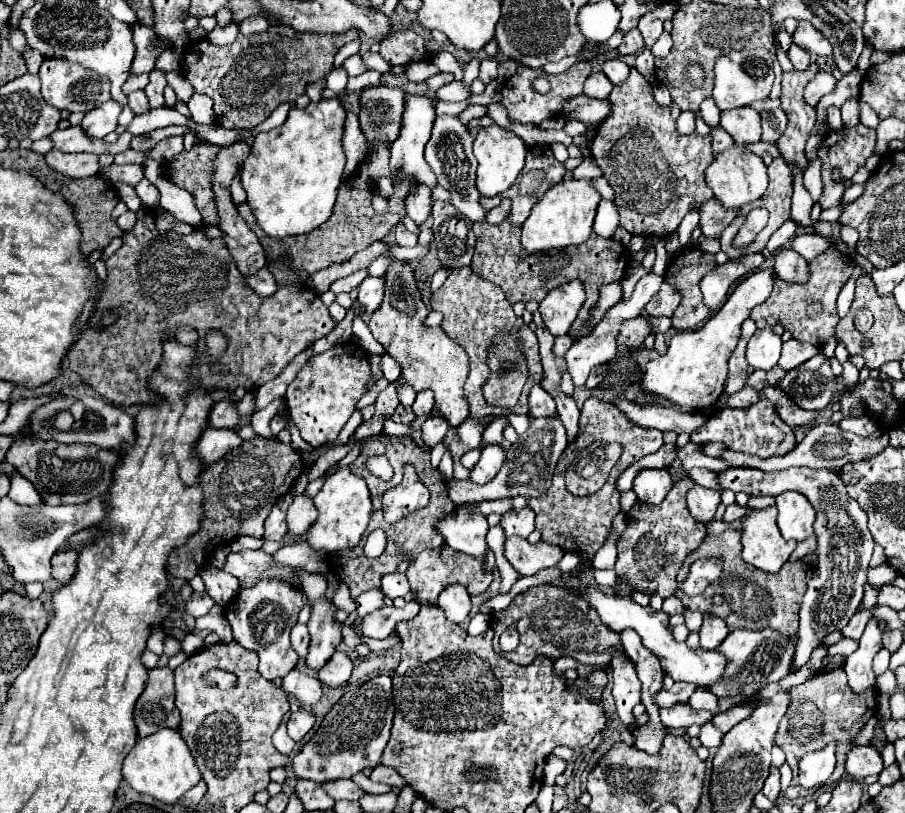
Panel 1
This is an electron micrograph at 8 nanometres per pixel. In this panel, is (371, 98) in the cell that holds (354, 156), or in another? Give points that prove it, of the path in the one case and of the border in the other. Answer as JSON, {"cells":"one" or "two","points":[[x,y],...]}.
{"cells":"two","points":[[357,114],[358,121],[360,121],[360,129],[362,129],[362,133],[365,135],[367,141],[367,147],[365,152],[366,159]]}

